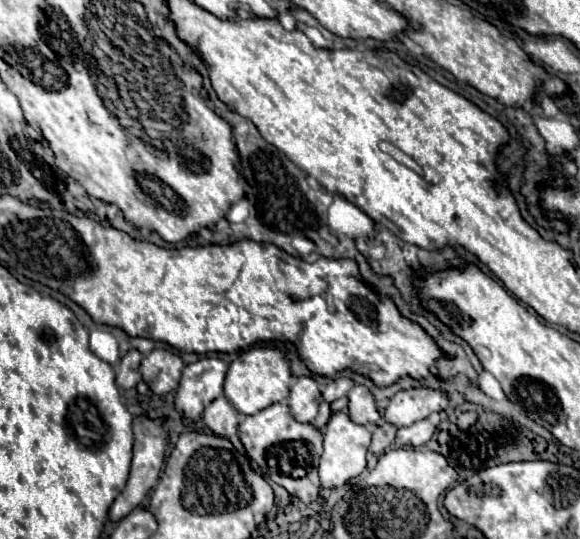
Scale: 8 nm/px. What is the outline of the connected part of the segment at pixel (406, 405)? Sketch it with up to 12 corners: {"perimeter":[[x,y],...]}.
{"perimeter":[[413,387],[391,397],[385,419],[397,427],[427,419],[449,395]]}

